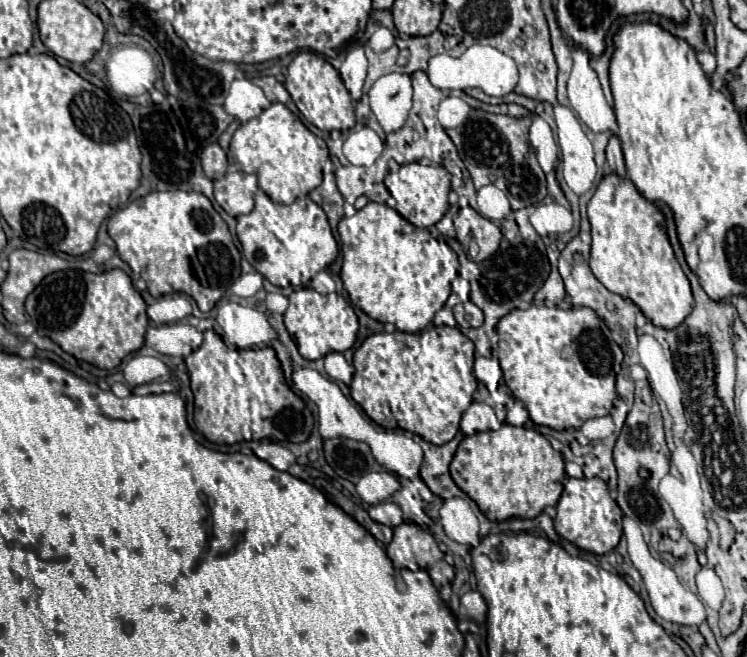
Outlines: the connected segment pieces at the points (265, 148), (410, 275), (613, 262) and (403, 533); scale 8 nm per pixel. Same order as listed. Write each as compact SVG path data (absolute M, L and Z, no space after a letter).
M280 102L270 104L258 118L242 124L236 130L236 134L232 136L230 150L232 150L234 158L238 160L238 164L242 166L242 170L246 174L256 174L260 190L264 190L278 204L292 204L300 194L308 194L310 190L320 186L320 182L322 182L322 168L329 159L329 151L325 141L318 136L314 136L302 124L302 120L296 114L292 114Z
M368 202L354 216L342 218L338 222L338 232L342 240L342 282L350 296L350 302L358 306L378 322L390 322L402 332L420 332L432 322L434 314L446 304L450 296L452 280L458 276L458 256L445 242L430 236L430 232L410 224L394 208L378 202Z
M610 172L602 178L588 204L588 220L592 226L590 268L594 276L610 292L630 298L656 326L678 326L692 312L694 298L690 282L662 228L662 210L646 200L632 180Z
M404 522L396 526L394 538L386 546L386 552L396 568L426 570L436 588L454 580L454 568L444 560L434 536L418 524Z

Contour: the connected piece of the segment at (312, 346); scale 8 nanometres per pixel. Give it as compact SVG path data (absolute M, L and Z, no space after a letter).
M314 288L294 290L290 296L290 306L284 312L284 324L288 334L294 338L298 352L306 360L324 358L328 352L344 352L354 346L358 332L358 318L352 306L338 294L318 294Z

